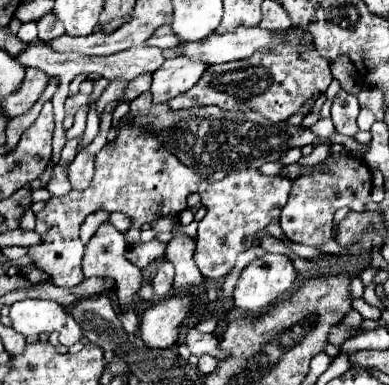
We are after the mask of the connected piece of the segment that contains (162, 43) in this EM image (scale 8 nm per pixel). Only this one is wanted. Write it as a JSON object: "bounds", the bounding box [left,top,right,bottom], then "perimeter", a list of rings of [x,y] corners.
{"bounds":[146,26,182,50],"perimeter":[[[162,26],[158,28],[152,38],[146,42],[148,46],[158,46],[160,50],[166,50],[166,48],[174,48],[178,46],[182,40],[176,36],[176,32],[172,30],[172,26]]]}

